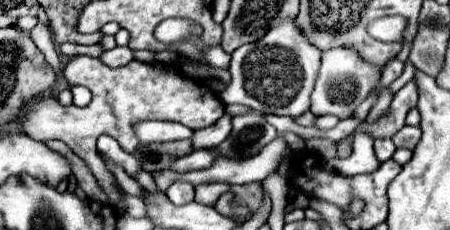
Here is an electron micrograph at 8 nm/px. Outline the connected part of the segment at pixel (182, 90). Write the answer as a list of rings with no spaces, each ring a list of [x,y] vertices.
[[[74,57],[66,63],[64,67],[64,77],[70,85],[84,85],[92,91],[92,101],[90,105],[86,107],[76,107],[76,105],[70,105],[70,107],[62,107],[58,103],[58,99],[54,97],[48,97],[48,99],[42,99],[38,101],[28,117],[24,119],[22,127],[24,131],[28,133],[28,137],[36,139],[36,141],[50,141],[50,139],[60,139],[64,141],[80,159],[86,161],[86,165],[92,171],[92,175],[96,177],[96,181],[102,188],[102,191],[108,195],[110,203],[118,209],[126,209],[126,201],[124,201],[124,193],[118,189],[118,183],[112,173],[106,168],[103,160],[96,156],[96,139],[104,133],[104,135],[110,135],[114,137],[120,147],[130,147],[134,149],[136,147],[136,135],[134,135],[134,125],[140,123],[140,121],[146,121],[146,119],[160,119],[160,121],[178,121],[190,129],[202,129],[202,127],[208,127],[212,123],[216,123],[216,119],[224,113],[224,103],[214,95],[214,91],[206,85],[196,85],[196,81],[192,77],[186,77],[186,75],[180,75],[180,71],[172,65],[152,65],[152,63],[142,63],[142,61],[130,61],[128,65],[124,67],[108,67],[104,65],[100,59],[94,59],[94,57]]]

